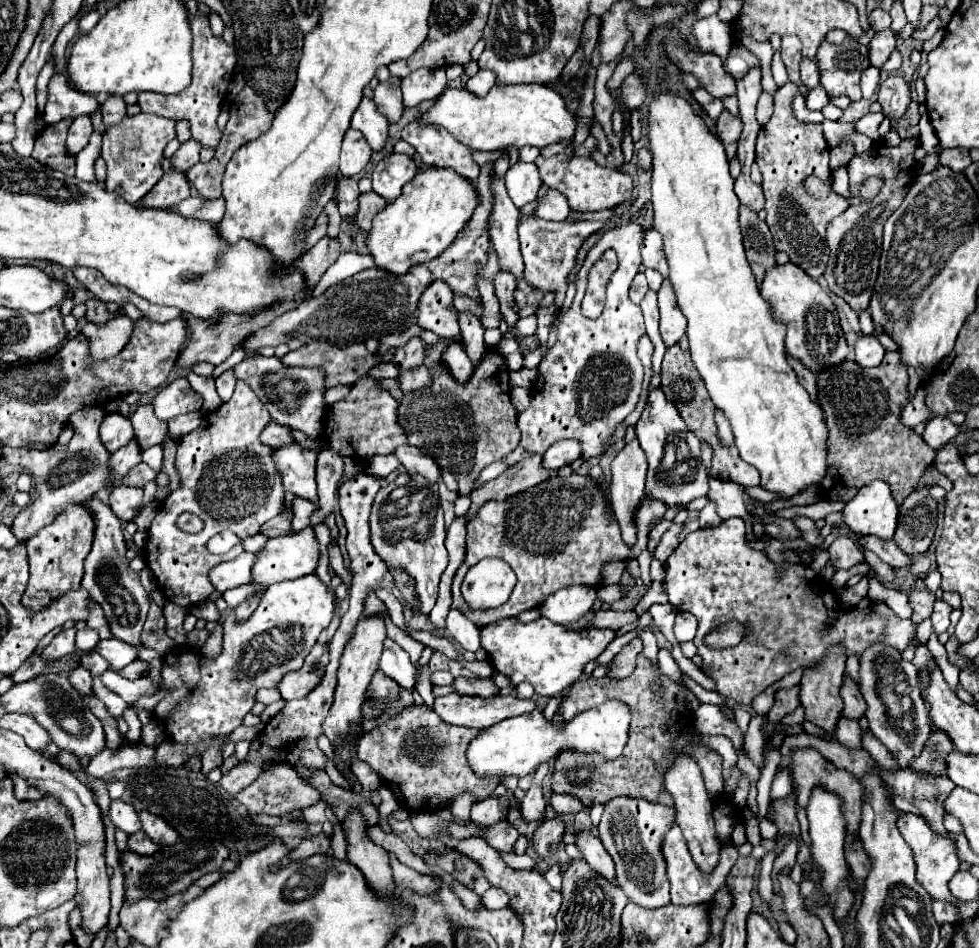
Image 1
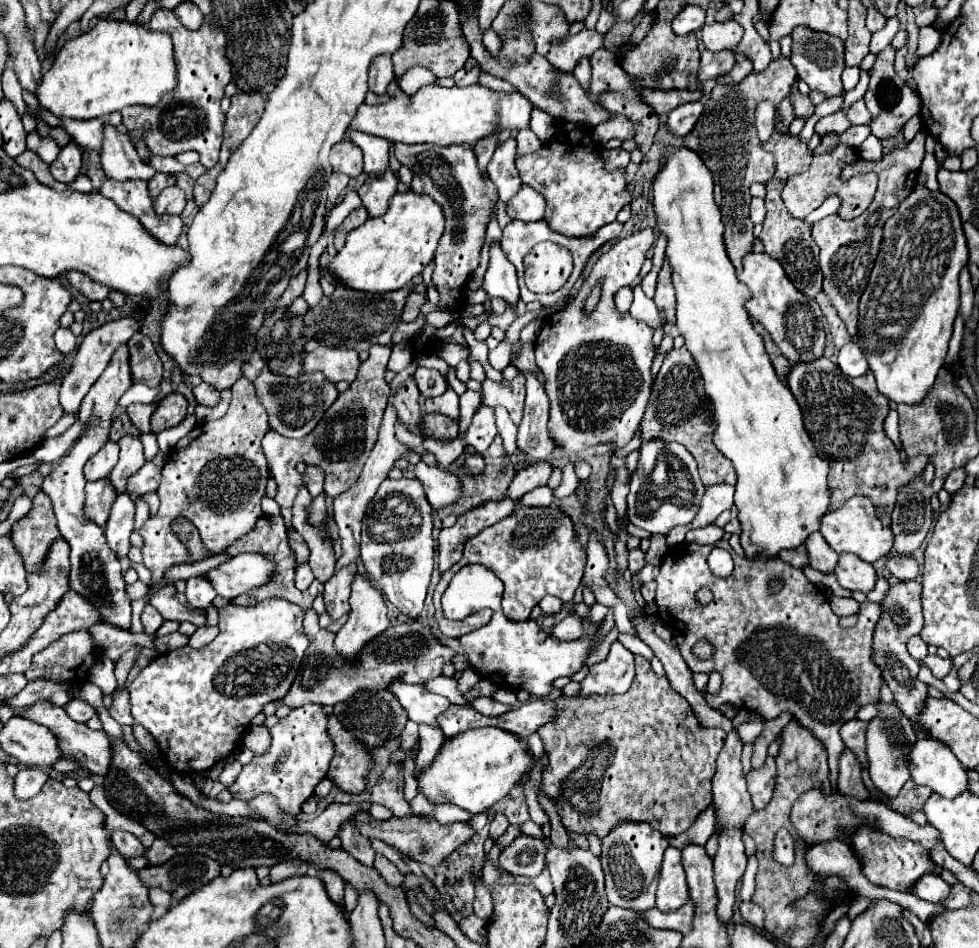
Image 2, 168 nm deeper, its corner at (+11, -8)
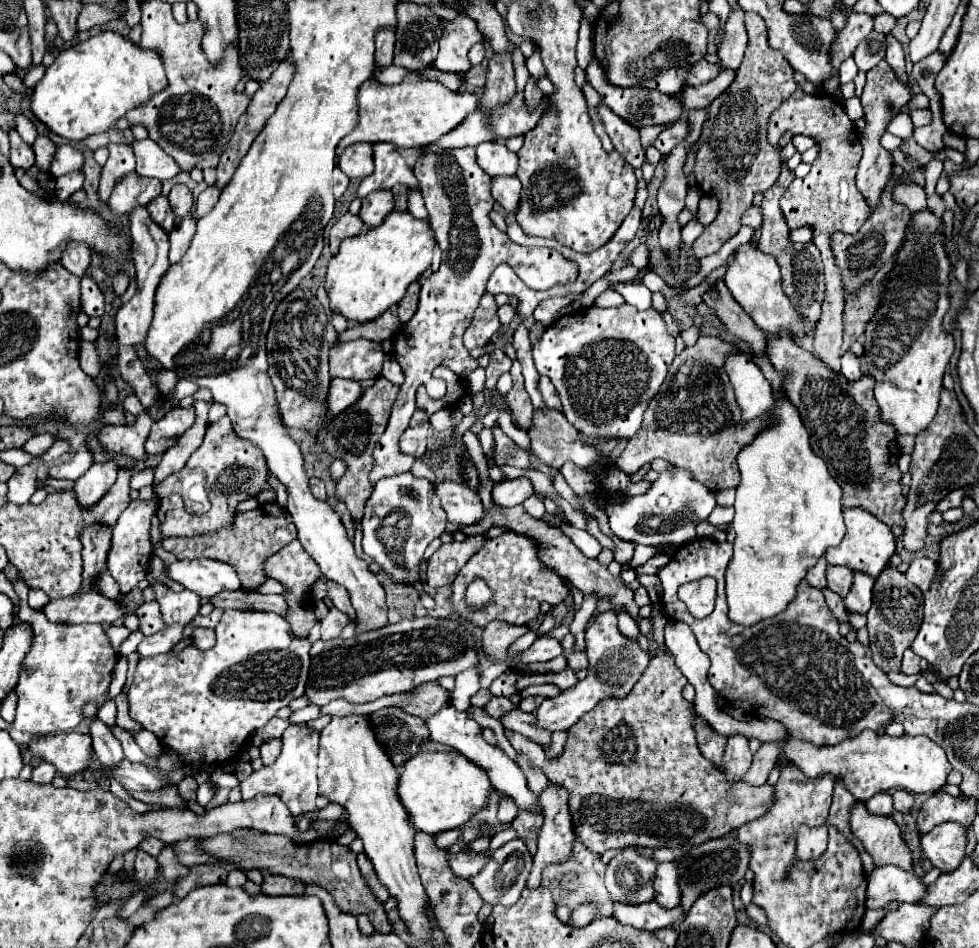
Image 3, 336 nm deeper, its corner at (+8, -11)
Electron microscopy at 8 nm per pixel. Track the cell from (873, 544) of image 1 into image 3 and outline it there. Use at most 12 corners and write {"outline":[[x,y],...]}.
{"outline":[[918,557],[910,561],[906,577],[926,591],[930,587],[936,561]]}

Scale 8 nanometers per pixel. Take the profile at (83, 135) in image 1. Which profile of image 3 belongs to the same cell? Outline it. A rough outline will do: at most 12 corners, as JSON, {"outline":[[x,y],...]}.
{"outline":[[82,171],[56,179],[56,199],[66,201],[84,183]]}

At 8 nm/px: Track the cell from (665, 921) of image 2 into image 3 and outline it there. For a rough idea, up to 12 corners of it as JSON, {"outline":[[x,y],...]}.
{"outline":[[614,903],[620,923],[642,931],[682,925],[682,907]]}

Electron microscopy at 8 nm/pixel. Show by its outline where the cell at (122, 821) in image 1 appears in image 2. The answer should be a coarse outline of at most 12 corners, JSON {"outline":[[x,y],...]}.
{"outline":[[115,832],[111,840],[125,858],[145,852],[139,838],[129,832]]}

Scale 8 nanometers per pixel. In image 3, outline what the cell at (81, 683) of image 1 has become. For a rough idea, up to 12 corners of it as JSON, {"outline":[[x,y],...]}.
{"outline":[[100,719],[90,721],[94,753],[112,767],[124,759],[120,741]]}

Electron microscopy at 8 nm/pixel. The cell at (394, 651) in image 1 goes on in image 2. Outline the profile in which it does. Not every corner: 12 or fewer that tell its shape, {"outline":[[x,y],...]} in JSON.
{"outline":[[391,684],[389,690],[417,724],[437,724],[451,702],[423,684]]}

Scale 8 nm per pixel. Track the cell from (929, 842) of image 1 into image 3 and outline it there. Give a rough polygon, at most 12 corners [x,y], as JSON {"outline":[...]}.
{"outline":[[864,801],[850,809],[850,829],[876,867],[912,871],[912,851],[890,817]]}

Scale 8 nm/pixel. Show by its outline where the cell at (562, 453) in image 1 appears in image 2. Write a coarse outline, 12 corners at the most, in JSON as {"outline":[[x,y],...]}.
{"outline":[[537,462],[519,470],[505,496],[517,500],[545,486],[553,466]]}

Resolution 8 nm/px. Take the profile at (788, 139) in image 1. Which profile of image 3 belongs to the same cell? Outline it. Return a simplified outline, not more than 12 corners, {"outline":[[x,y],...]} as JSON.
{"outline":[[782,173],[762,201],[758,249],[778,259],[782,289],[812,327],[824,301],[824,267],[814,243],[794,243],[780,195]]}

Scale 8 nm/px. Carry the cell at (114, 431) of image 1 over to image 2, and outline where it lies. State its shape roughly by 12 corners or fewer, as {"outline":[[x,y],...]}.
{"outline":[[107,442],[83,468],[85,480],[107,478],[119,446]]}

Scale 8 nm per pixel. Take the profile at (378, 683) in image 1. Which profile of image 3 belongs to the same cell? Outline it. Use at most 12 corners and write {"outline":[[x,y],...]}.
{"outline":[[398,707],[368,715],[390,761],[400,767],[428,739],[420,717]]}

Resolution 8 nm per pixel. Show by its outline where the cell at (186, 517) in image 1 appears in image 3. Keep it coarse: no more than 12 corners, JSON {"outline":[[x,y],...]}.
{"outline":[[278,503],[238,513],[216,537],[162,539],[178,559],[208,557],[266,581],[266,559],[296,539]]}

